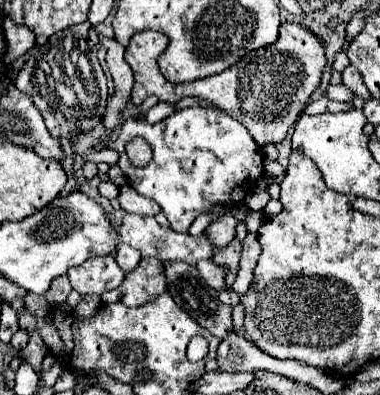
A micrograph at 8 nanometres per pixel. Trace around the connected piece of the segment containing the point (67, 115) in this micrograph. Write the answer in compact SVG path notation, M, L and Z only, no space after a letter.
M90 22L52 34L44 46L34 46L28 60L16 76L16 86L32 96L36 108L44 114L48 132L54 138L72 138L80 132L90 132L106 110L106 76L96 58L96 46L88 38Z

